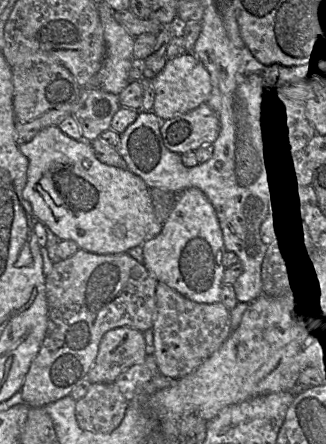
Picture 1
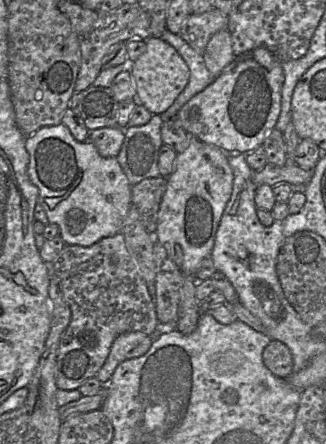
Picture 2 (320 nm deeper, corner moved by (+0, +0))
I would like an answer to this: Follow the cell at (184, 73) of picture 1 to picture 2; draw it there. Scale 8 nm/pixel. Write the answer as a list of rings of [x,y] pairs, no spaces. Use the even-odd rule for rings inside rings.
[[[161,38],[146,39],[145,52],[131,68],[136,88],[136,99],[152,115],[164,113],[177,99],[189,82],[190,70],[178,51]]]

